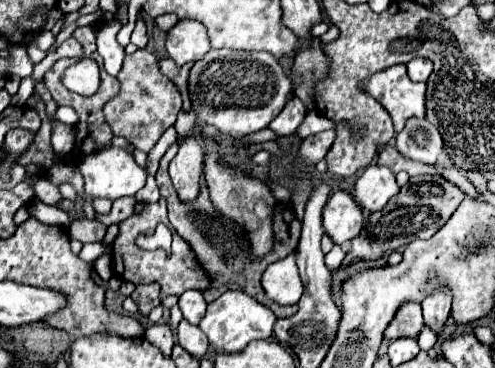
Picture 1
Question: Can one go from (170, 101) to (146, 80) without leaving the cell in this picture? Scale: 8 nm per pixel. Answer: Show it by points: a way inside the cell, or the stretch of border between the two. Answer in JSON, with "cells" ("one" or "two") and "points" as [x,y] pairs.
{"cells":"one","points":[[157,93]]}

